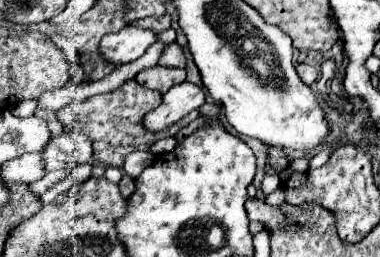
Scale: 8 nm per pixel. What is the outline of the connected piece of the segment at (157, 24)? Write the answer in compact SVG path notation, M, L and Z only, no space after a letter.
M160 16L160 18L142 18L142 20L132 22L130 26L140 26L140 28L148 28L148 30L162 32L162 30L170 28L170 18L168 18L168 16Z

